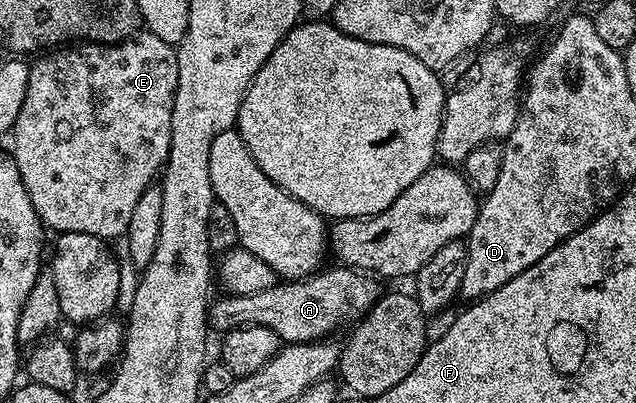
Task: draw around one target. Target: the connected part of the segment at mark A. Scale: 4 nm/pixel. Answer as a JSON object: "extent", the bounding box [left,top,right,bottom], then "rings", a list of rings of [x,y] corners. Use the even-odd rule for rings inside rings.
{"extent":[206,269,383,344],"rings":[[[356,269],[325,270],[318,270],[303,279],[279,281],[267,289],[259,289],[259,293],[227,293],[219,299],[214,298],[206,311],[206,322],[218,333],[240,327],[266,327],[277,335],[282,344],[316,343],[324,340],[332,336],[329,335],[332,331],[339,330],[341,323],[352,324],[360,320],[383,294],[383,288],[376,283],[378,280],[372,274]]]}

